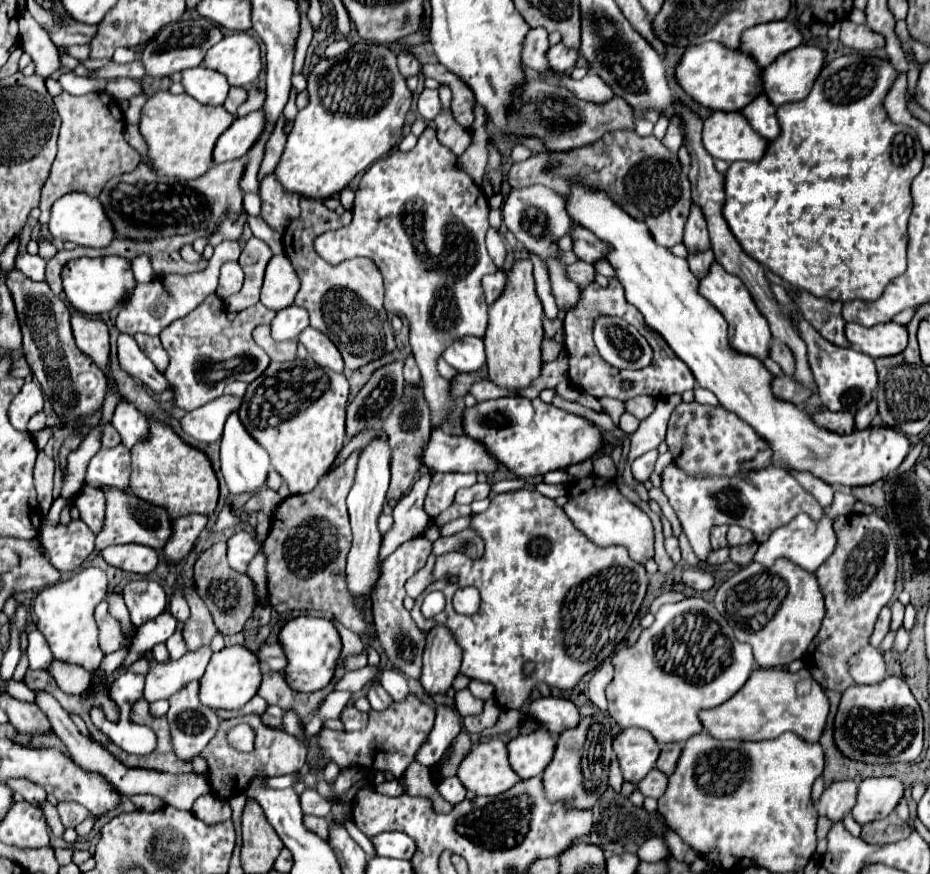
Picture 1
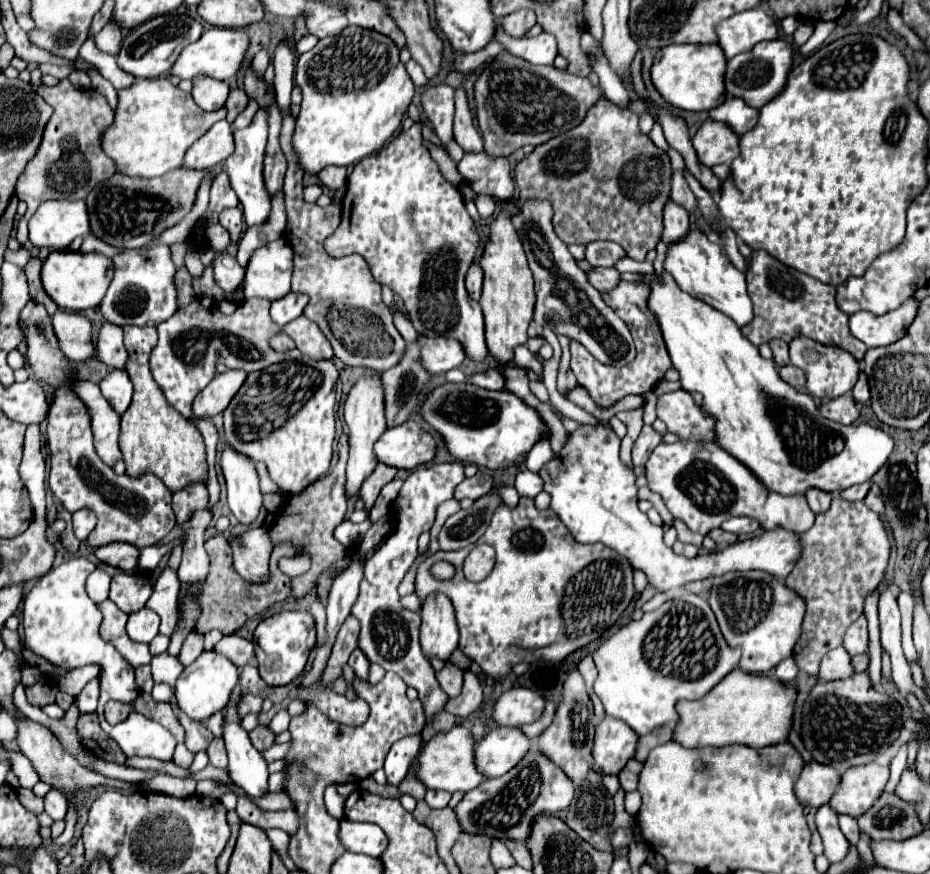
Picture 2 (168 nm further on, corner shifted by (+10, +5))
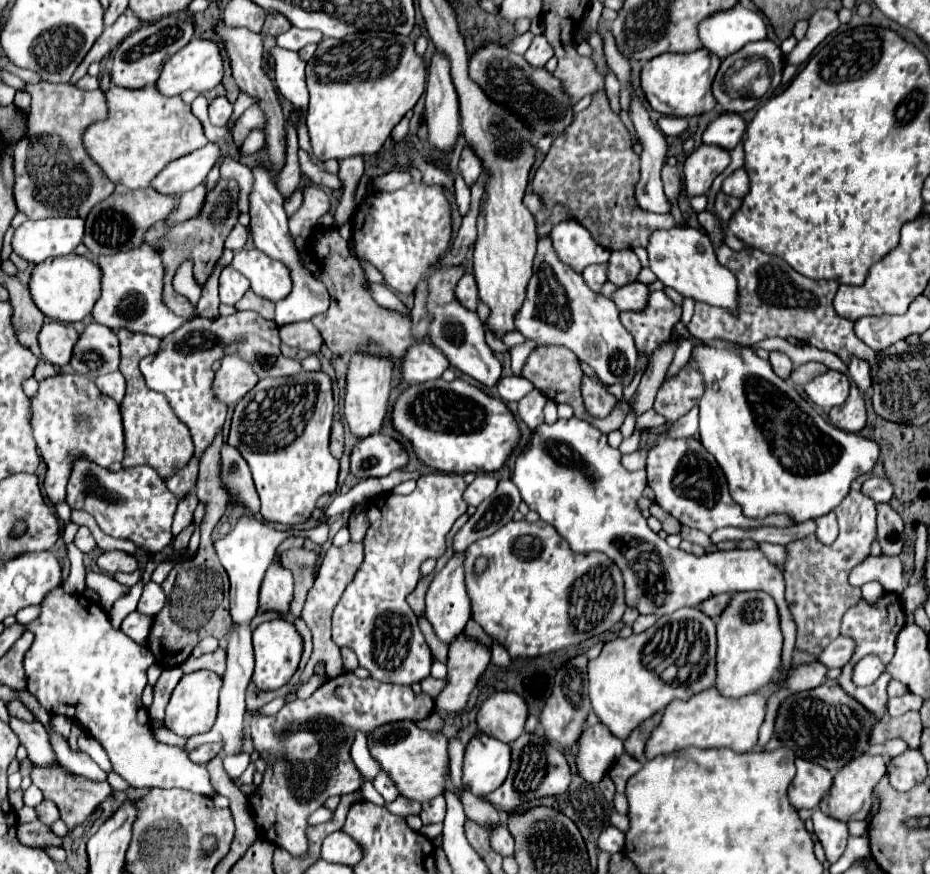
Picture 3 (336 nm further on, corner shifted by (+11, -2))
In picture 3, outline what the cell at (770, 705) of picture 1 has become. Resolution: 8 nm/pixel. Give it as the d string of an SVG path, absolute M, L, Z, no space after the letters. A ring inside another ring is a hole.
M708 688L688 702L676 700L666 706L662 722L652 732L652 738L646 746L646 756L654 758L658 754L670 754L676 750L684 750L690 746L696 748L732 748L738 752L750 752L758 744L758 732L764 722L766 702L764 696L754 692L742 698L726 698L718 692L718 688Z

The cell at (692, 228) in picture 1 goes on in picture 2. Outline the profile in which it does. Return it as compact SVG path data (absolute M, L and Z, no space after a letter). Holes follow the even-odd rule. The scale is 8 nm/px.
M673 171L673 177L671 177L671 199L675 203L679 203L681 207L685 207L689 213L693 209L697 209L697 201L695 201L695 195L691 193L687 181L685 181L685 175L681 171Z

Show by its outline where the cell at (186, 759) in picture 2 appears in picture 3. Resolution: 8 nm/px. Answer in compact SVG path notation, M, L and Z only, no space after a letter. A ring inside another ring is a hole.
M165 727L159 729L153 728L152 732L156 740L158 740L159 742L164 742L165 744L172 744L172 745L184 747L188 740L188 738L180 737Z

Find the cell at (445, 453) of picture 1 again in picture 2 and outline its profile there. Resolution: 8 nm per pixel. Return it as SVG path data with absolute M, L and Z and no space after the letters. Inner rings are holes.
M407 421L399 427L387 429L375 443L377 463L385 463L395 469L415 469L417 465L431 463L435 457L433 437L415 421Z

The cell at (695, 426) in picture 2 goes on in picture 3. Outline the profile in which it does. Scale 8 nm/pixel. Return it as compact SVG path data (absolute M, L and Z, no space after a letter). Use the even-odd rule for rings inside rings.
M684 366L676 378L660 386L654 410L672 424L680 416L684 416L692 408L692 404L698 402L700 394L702 394L700 374L696 374L696 370L692 370L690 366Z

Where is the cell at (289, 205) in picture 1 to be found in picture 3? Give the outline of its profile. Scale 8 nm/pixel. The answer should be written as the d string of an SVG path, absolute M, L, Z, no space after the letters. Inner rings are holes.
M224 24L218 26L218 34L222 36L222 40L226 42L226 52L230 56L230 66L232 66L232 76L240 88L242 94L254 96L260 106L260 110L264 112L264 136L266 136L266 152L270 158L270 164L274 168L274 172L280 172L284 166L284 142L286 142L286 134L284 134L284 114L282 114L282 106L280 106L280 98L278 92L268 76L268 72L264 70L264 48L262 48L262 36L250 32L248 28L228 28Z

